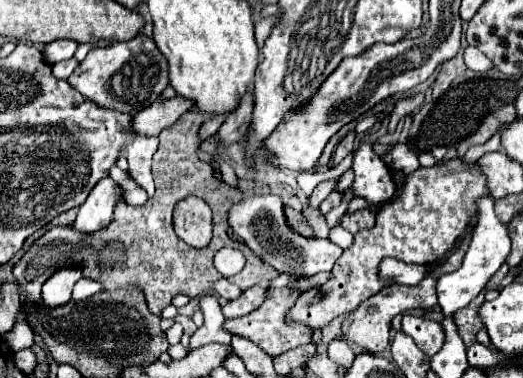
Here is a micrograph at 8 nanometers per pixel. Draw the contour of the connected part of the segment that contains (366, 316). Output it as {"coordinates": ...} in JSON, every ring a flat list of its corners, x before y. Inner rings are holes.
{"coordinates":[[467,233,467,237,459,243,457,249,453,249,449,253,449,257,439,265,435,267,433,271,427,273,427,277,423,279,421,285,417,287,407,287,407,285,389,285,385,289,381,289,377,295,369,297,367,301,363,301,341,325,341,331,347,339,351,339,353,343,357,343,359,347,363,347,367,353,381,353,385,351,385,347,389,345,389,325,391,325,391,319,395,315,403,315,407,313,409,309,413,307,421,307,421,309,433,309,437,305,437,293,435,293,435,277,439,273,451,273,455,269,459,269,459,265,463,263,463,253,467,251,467,241,471,239,471,233]]}

